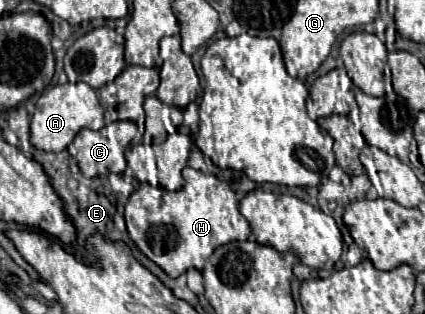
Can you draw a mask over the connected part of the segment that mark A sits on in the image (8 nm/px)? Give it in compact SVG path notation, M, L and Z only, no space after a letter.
M85 82L57 84L47 92L43 92L43 96L37 100L35 106L37 110L31 118L31 144L45 152L65 150L73 142L75 134L83 128L99 130L105 126L104 111L99 104L97 92Z

